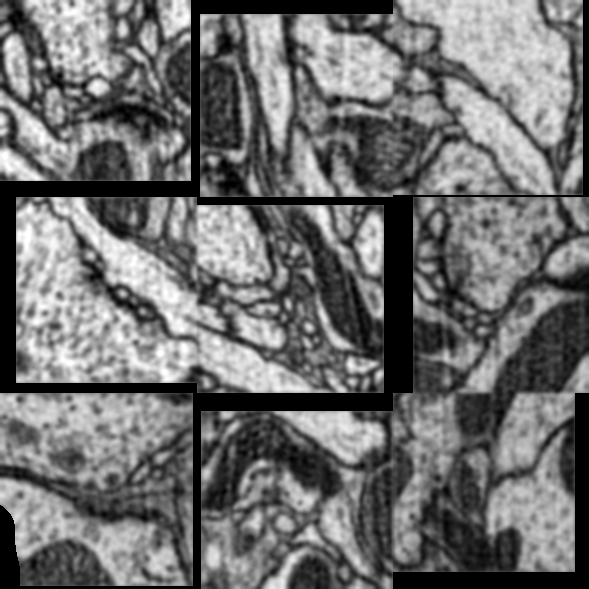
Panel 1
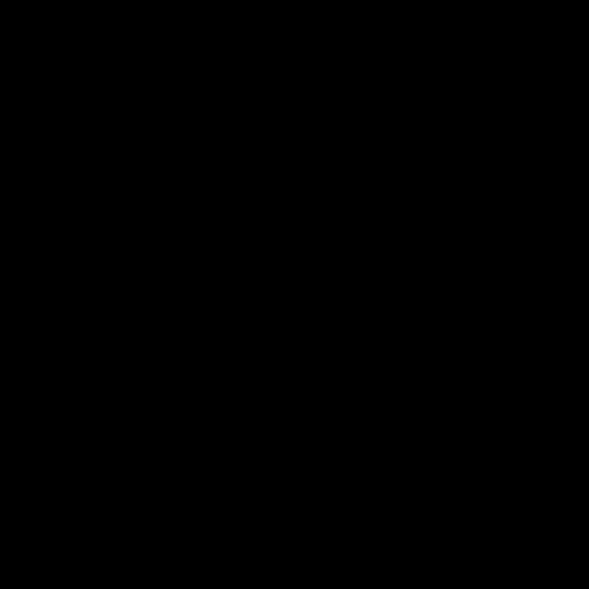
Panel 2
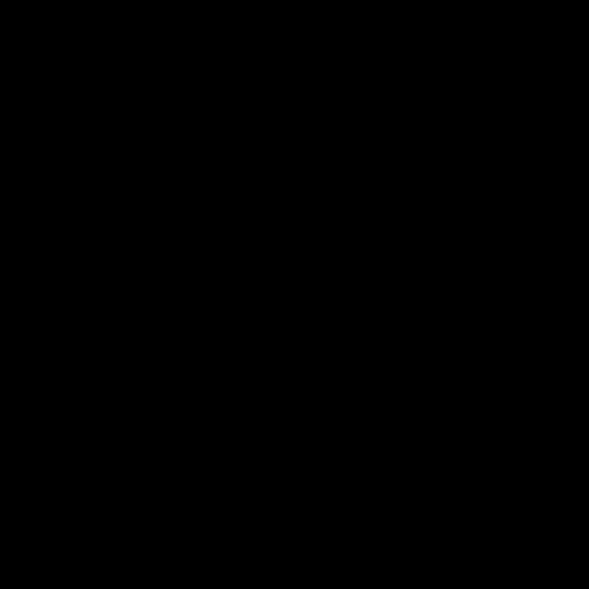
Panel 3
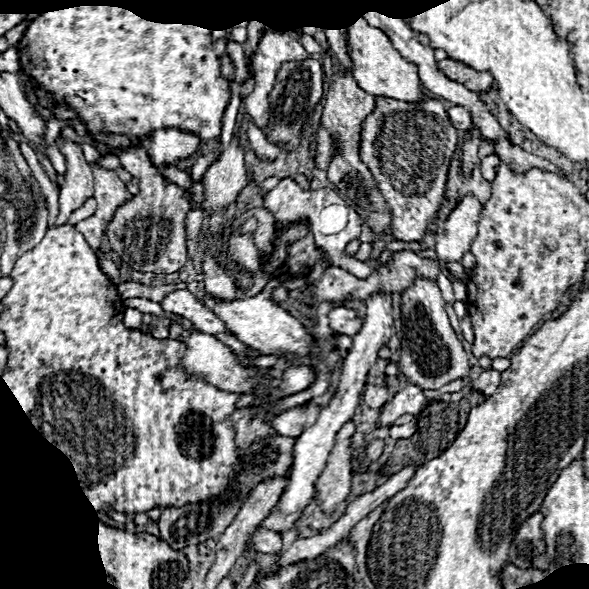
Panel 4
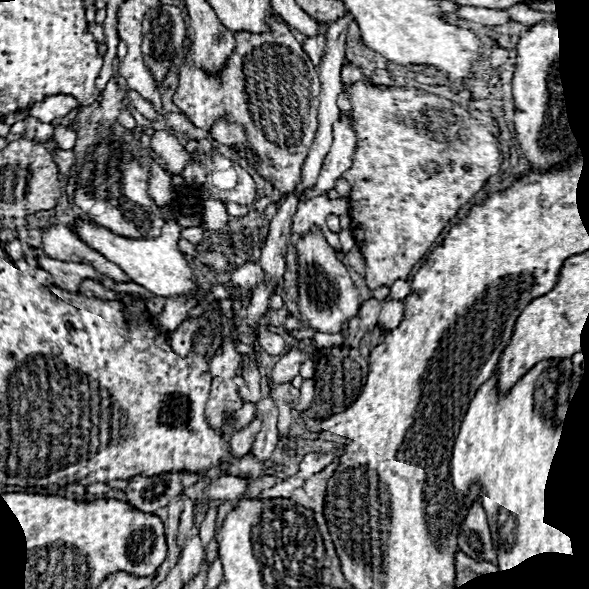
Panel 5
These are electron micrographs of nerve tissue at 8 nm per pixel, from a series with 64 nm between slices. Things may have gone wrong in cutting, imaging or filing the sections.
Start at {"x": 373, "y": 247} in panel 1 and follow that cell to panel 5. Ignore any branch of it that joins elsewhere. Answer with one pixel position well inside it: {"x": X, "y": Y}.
{"x": 339, "y": 160}

